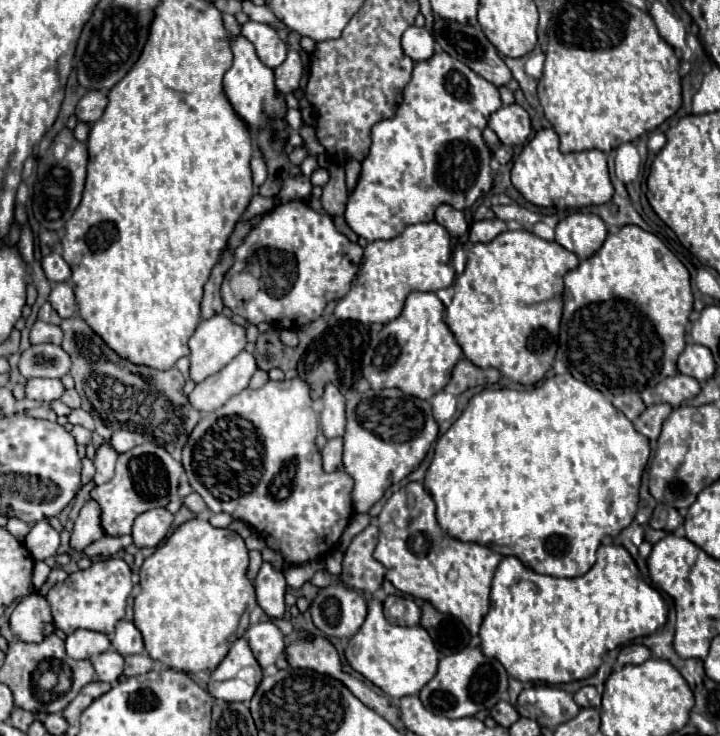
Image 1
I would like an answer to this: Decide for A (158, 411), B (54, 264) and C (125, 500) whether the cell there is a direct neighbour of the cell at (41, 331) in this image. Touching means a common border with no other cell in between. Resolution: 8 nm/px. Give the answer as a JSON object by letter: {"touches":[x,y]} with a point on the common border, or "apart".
{"A":{"touches":[62,333]},"B":"apart","C":"apart"}

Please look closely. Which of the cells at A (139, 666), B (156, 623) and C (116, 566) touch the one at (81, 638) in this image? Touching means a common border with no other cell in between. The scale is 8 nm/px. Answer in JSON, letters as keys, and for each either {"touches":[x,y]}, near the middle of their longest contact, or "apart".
{"A":"apart","B":"apart","C":{"touches":[90,629]}}

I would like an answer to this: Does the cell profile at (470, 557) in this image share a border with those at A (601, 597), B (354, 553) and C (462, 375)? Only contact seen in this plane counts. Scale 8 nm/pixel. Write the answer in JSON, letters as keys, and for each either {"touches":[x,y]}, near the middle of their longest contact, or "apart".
{"A":{"touches":[489,595]},"B":{"touches":[375,547]},"C":"apart"}

